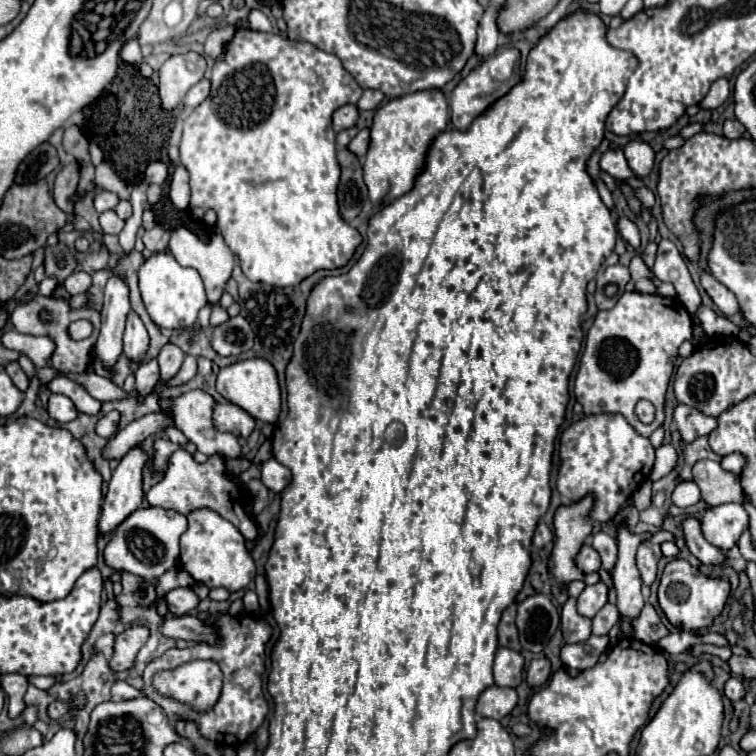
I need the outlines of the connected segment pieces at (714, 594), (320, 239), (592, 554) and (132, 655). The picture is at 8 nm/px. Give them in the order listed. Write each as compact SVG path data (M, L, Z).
M674 558L666 564L662 572L660 588L658 588L658 602L672 626L686 632L694 632L694 630L712 626L714 618L720 616L726 606L728 592L730 592L728 580L710 578L704 572L700 572L700 568L690 566L684 558Z
M246 26L238 28L234 38L228 42L228 48L224 52L222 60L216 60L212 68L212 90L210 96L194 108L194 112L184 120L182 140L180 140L180 162L190 174L190 210L202 208L202 210L216 210L218 222L216 228L222 232L226 244L232 248L232 252L240 258L242 272L254 280L274 286L296 286L302 278L310 276L312 272L320 268L340 268L344 266L354 248L362 242L362 236L356 228L348 226L338 212L338 200L336 200L336 186L340 180L340 168L336 162L336 132L330 128L330 116L344 104L356 104L362 96L362 88L352 80L352 76L342 68L342 62L328 52L322 52L320 48L314 48L310 42L300 40L288 40L286 36L274 34L274 32L258 32L250 30Z
M584 544L578 558L576 558L576 564L584 574L590 574L590 572L596 572L600 568L600 556L590 544Z
M146 626L126 628L122 634L118 634L114 642L114 656L110 660L110 668L114 672L130 670L134 666L138 650L146 644L148 636L150 636L150 630Z

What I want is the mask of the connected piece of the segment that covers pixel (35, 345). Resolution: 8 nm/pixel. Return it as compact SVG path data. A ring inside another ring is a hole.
M6 332L2 336L2 344L6 348L26 354L34 362L36 368L50 366L50 356L54 354L54 340L50 340L50 336L30 336L30 334L20 334L20 332Z

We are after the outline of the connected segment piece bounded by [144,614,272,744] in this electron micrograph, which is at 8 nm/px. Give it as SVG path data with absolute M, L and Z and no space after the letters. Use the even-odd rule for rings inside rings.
M228 614L220 616L216 624L220 628L218 644L214 644L214 646L198 644L198 646L192 646L186 650L172 648L164 656L152 660L144 670L144 696L152 698L156 704L160 704L174 718L196 720L200 724L200 732L204 738L216 740L220 744L242 744L258 730L258 726L264 722L264 718L268 714L268 700L262 692L262 674L266 670L266 644L272 636L272 626L264 618L244 616L244 618L236 620ZM194 658L214 660L224 674L220 698L218 698L216 706L212 706L206 712L196 712L190 706L184 706L184 704L172 700L170 696L162 696L160 692L154 692L154 684L152 684L154 674L164 672L164 670L174 670Z

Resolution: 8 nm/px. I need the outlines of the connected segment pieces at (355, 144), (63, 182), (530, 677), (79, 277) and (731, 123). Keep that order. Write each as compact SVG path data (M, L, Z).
M360 130L358 136L348 144L348 150L354 152L358 158L362 158L368 152L368 142L370 142L370 130Z
M72 160L58 172L56 182L54 182L54 202L58 204L60 210L64 210L64 212L74 210L72 196L78 190L78 182L80 182L80 164L76 160Z
M546 658L542 660L532 660L528 672L526 672L526 684L530 688L540 688L546 684L546 680L550 678L550 662Z
M74 272L64 280L64 288L70 294L82 294L92 286L92 276L88 276L86 272Z
M726 120L726 122L724 122L724 136L726 136L726 138L736 140L736 138L740 138L744 132L746 132L746 128L744 128L738 120Z

